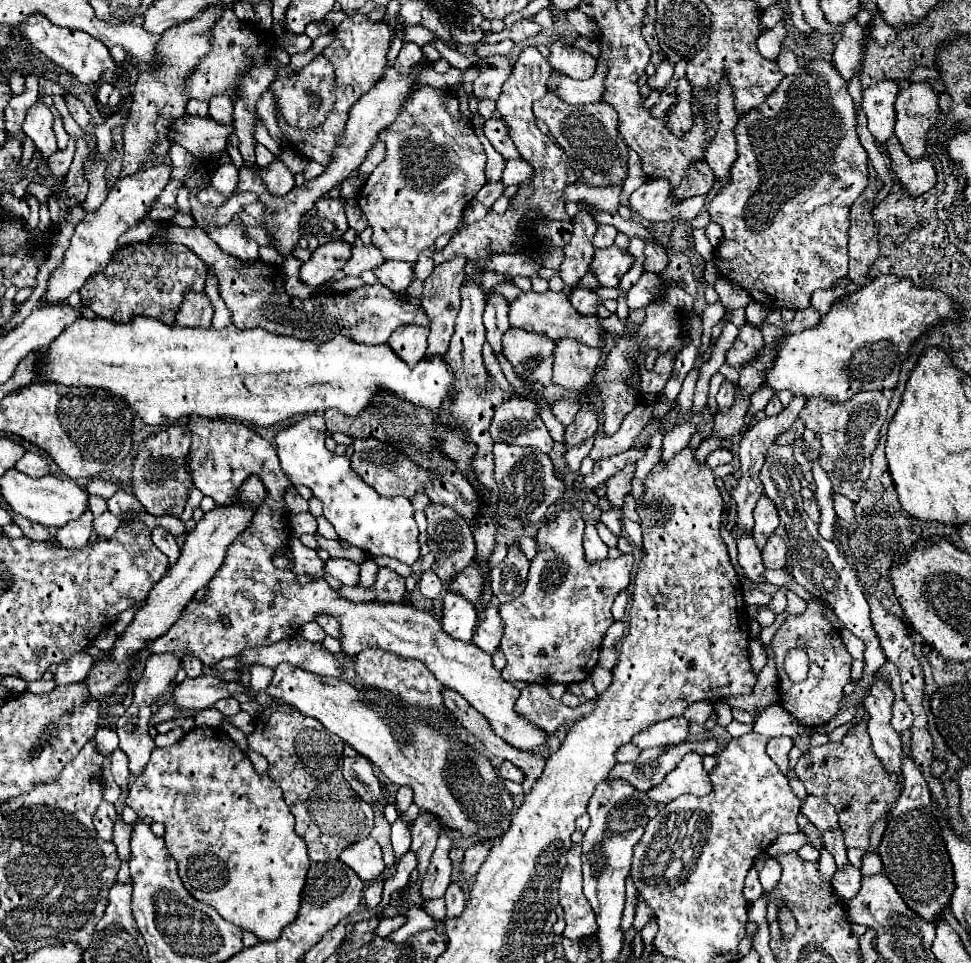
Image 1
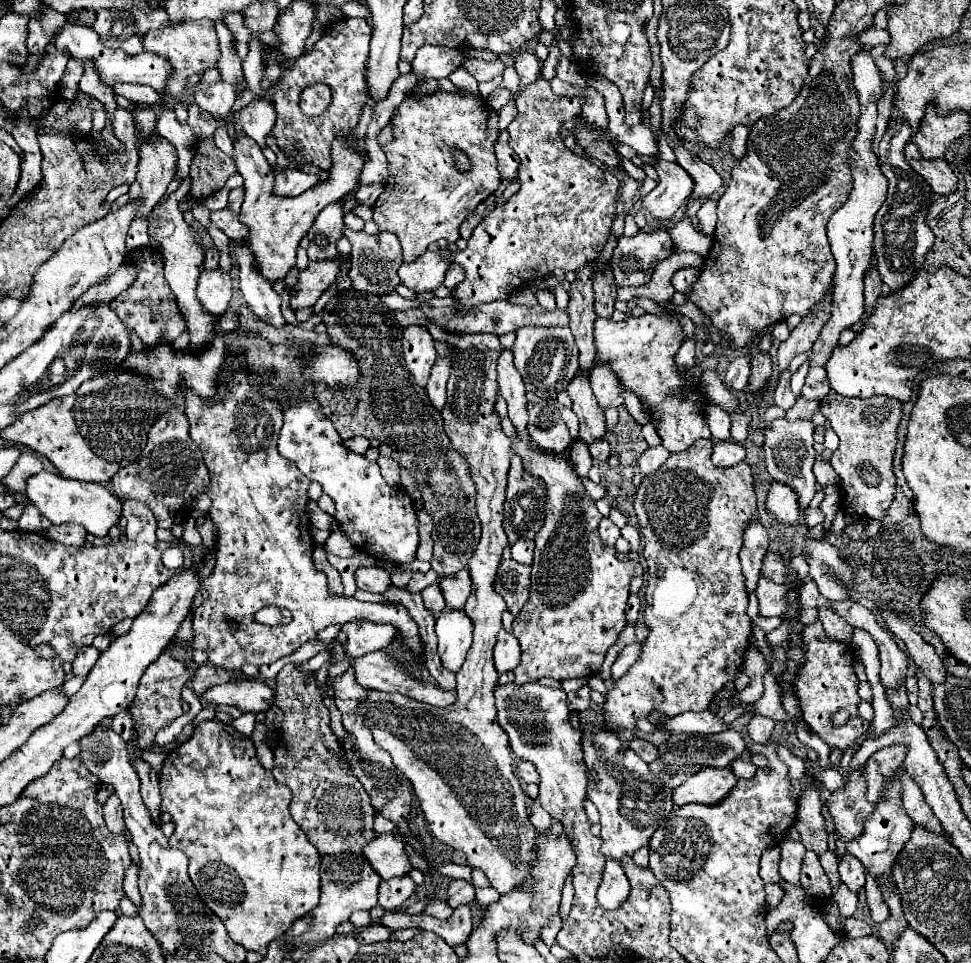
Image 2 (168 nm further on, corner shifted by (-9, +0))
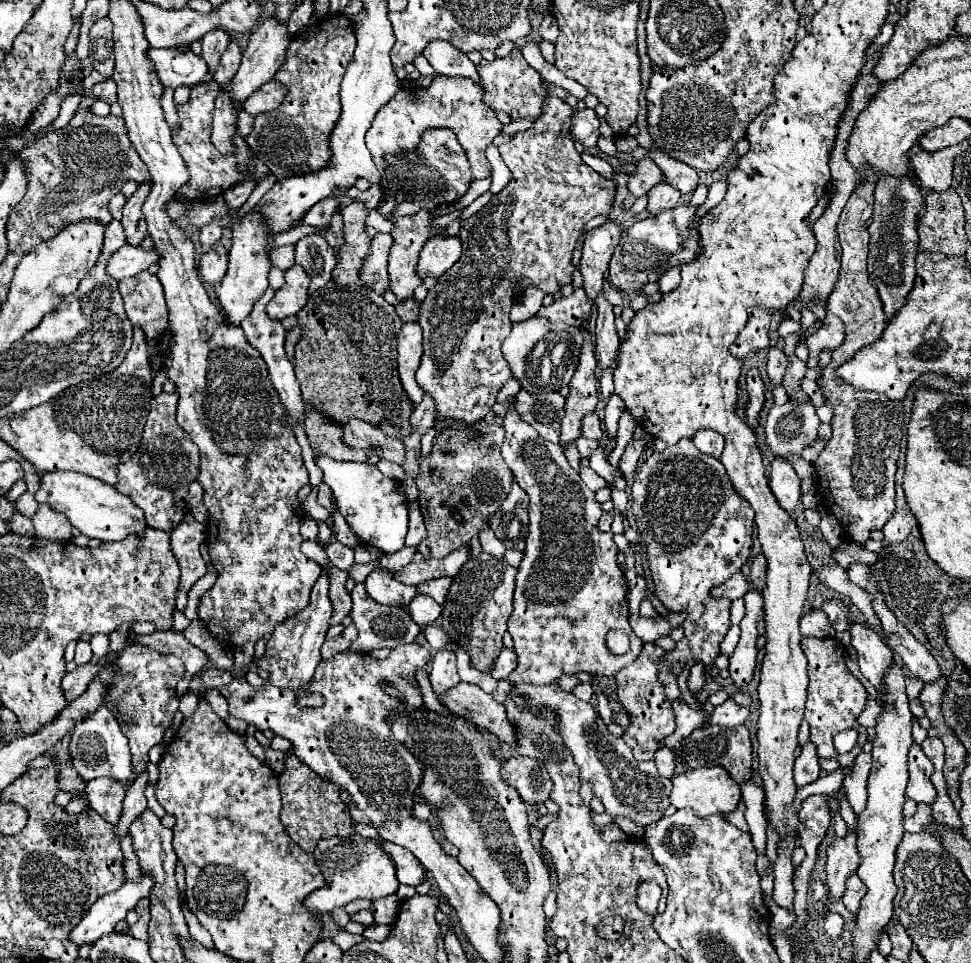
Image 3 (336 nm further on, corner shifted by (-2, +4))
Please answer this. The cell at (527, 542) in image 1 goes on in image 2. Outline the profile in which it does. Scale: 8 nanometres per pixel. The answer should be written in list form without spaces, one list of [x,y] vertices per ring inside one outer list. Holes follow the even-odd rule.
[[[517,539],[513,543],[513,547],[511,547],[511,553],[513,553],[515,561],[531,565],[531,561],[533,561],[533,549],[535,549],[535,543],[531,539]]]

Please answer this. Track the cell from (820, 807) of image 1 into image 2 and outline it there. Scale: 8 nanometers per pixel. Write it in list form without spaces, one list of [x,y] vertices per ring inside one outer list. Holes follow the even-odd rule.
[[[895,773],[895,779],[885,785],[885,801],[877,803],[877,809],[871,813],[871,819],[867,819],[863,833],[851,839],[851,843],[847,843],[847,851],[855,855],[873,873],[873,877],[881,877],[881,875],[891,877],[893,861],[897,853],[903,849],[903,845],[909,841],[911,829],[913,829],[913,821],[907,817],[901,805],[901,785]]]

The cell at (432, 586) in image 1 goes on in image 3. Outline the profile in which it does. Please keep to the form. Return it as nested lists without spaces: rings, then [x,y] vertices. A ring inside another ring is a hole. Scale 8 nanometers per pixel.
[[[416,595],[412,599],[412,603],[408,605],[408,609],[410,609],[412,621],[418,623],[420,627],[426,627],[426,625],[434,623],[442,613],[442,607],[434,599],[428,599],[426,595]]]

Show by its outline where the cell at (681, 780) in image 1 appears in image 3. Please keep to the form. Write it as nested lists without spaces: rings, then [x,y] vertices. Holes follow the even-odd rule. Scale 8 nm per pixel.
[[[720,765],[690,769],[682,775],[676,775],[672,779],[672,783],[674,783],[674,789],[670,793],[670,803],[676,809],[690,807],[698,817],[708,817],[708,815],[716,815],[716,813],[730,813],[730,811],[736,809],[736,805],[742,799],[740,785]]]

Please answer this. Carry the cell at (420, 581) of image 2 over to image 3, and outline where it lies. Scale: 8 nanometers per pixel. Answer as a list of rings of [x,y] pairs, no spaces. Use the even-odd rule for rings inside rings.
[[[388,571],[370,573],[366,579],[366,589],[376,603],[388,607],[406,607],[416,595],[416,587],[398,583]]]

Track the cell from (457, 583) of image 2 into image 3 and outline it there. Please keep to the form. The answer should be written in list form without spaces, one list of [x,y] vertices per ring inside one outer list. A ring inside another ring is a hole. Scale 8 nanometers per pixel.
[[[440,577],[440,579],[432,579],[428,583],[420,583],[416,585],[416,591],[422,593],[422,595],[428,595],[432,597],[434,601],[438,601],[440,605],[444,603],[446,599],[446,593],[448,593],[448,587],[450,587],[450,577]]]

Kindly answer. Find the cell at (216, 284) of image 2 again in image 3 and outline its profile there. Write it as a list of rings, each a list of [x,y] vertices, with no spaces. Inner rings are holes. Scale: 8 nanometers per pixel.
[[[216,245],[202,255],[200,277],[202,281],[208,281],[208,283],[220,283],[222,277],[226,275],[226,267],[228,267],[226,249],[222,245]]]

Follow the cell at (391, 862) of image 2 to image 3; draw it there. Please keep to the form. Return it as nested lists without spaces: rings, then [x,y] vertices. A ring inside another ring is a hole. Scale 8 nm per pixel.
[[[384,843],[382,849],[392,857],[394,865],[396,865],[396,871],[398,871],[398,881],[402,885],[418,887],[426,879],[426,869],[408,849],[392,845],[392,843]]]

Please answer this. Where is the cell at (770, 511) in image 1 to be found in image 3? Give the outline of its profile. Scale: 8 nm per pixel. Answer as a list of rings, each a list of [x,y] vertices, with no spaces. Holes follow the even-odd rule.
[[[776,457],[772,461],[772,471],[770,471],[770,489],[776,495],[778,503],[786,509],[786,511],[794,511],[796,503],[802,495],[800,491],[800,477],[792,467],[792,461]]]

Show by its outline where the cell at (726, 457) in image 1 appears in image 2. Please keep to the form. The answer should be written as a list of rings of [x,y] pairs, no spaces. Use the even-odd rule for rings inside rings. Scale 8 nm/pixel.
[[[715,441],[711,461],[717,467],[731,467],[745,459],[745,449],[733,441]]]

